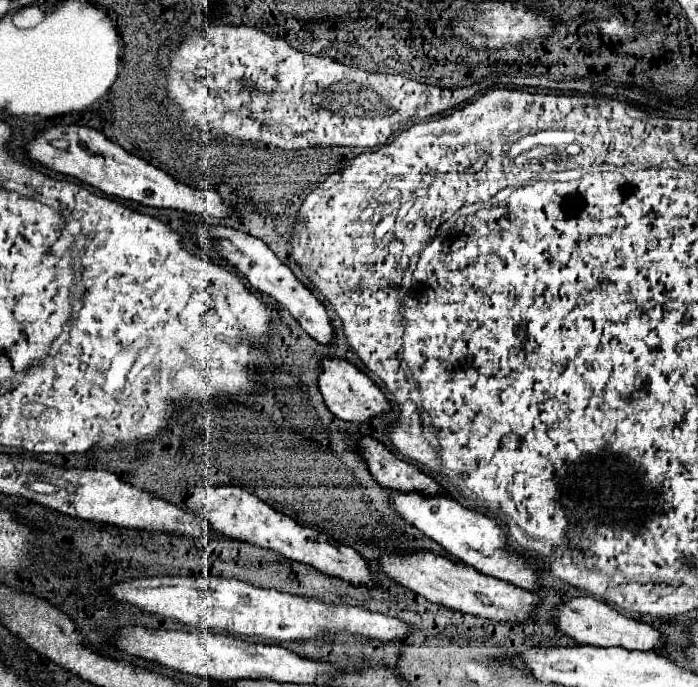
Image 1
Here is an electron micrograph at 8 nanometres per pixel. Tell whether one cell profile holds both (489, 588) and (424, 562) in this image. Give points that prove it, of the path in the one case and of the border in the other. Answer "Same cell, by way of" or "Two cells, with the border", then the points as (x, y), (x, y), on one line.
Same cell, by way of (485, 590)

